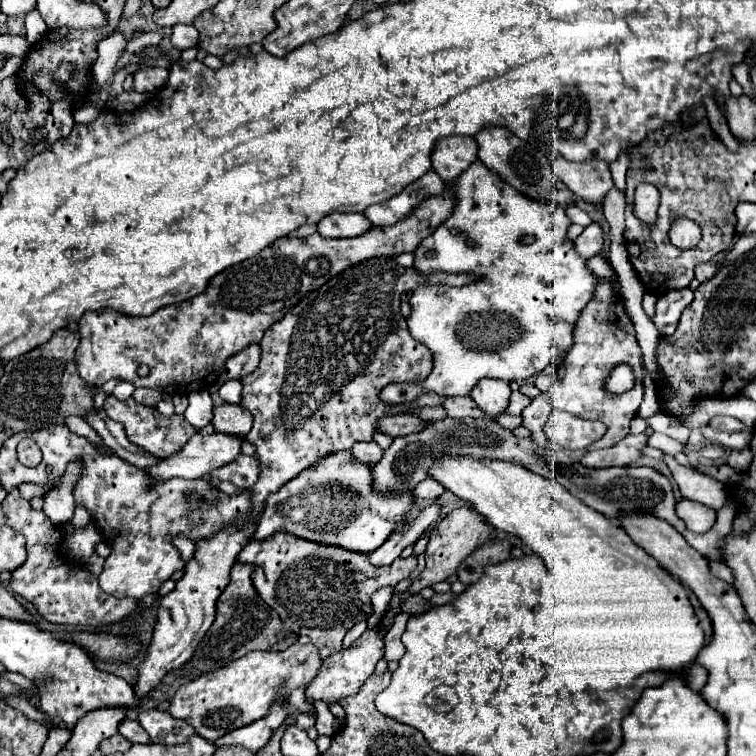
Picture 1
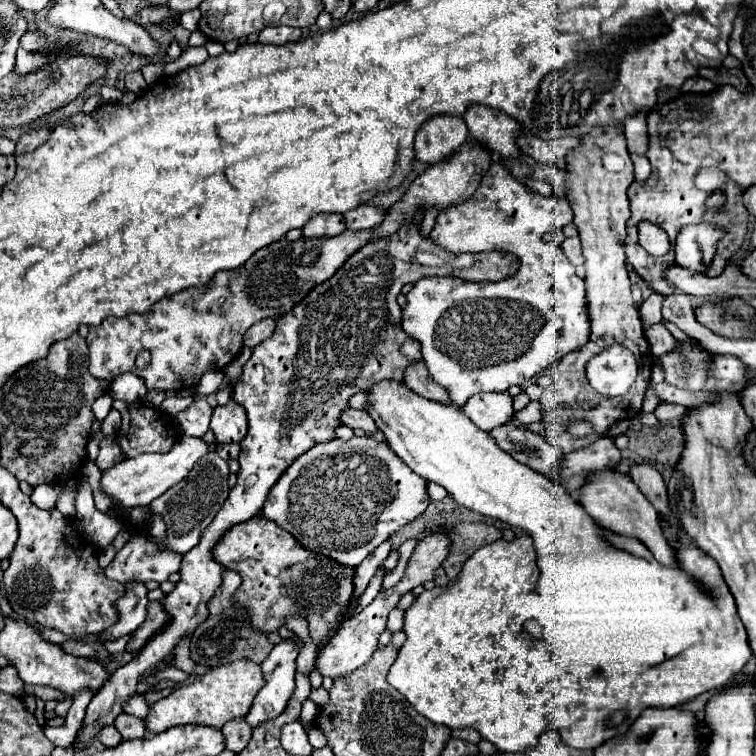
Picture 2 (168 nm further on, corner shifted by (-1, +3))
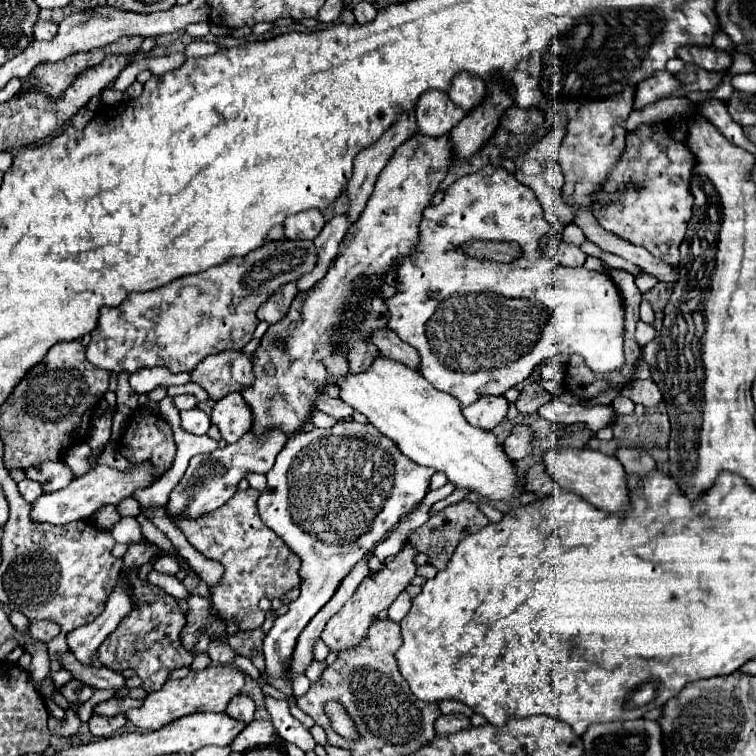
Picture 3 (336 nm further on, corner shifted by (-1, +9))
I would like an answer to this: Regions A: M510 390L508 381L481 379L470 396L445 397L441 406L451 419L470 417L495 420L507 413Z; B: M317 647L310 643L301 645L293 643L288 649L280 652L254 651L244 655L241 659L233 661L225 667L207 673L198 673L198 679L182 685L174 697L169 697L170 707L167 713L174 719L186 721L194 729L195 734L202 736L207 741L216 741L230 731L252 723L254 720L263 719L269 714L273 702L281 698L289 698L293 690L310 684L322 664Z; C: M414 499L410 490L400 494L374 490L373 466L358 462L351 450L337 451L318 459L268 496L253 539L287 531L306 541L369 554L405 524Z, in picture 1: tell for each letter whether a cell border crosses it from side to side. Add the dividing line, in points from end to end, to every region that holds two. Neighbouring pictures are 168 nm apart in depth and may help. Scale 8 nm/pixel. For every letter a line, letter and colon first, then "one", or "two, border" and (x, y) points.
A: two, border (471, 396), (475, 404), (489, 417)
B: one
C: one

